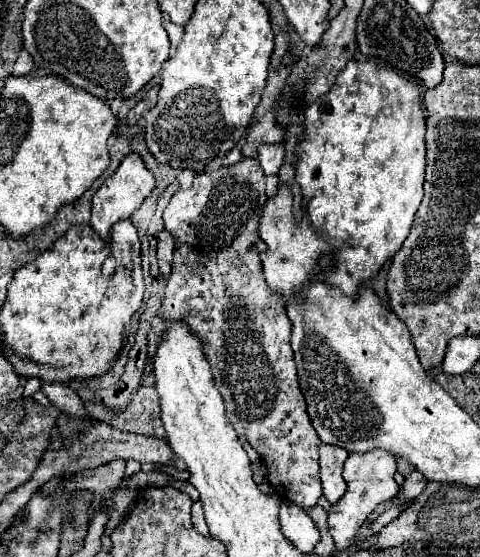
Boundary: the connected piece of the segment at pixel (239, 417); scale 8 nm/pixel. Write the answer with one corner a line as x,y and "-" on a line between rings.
241,159
239,163
231,165
231,167
221,167
217,171
211,171
211,173
201,173
195,177
193,185
189,189
179,189
165,213
163,213
163,221
165,221
165,229
169,229
173,233
173,237
177,239
177,245
175,245
175,259
173,259
173,271
167,279
167,287
165,287
165,297
163,297
163,303
161,303
161,309
159,309
159,323
151,325
151,329
147,331
147,357
153,359
155,357
155,351
163,339
163,333
169,325
169,321
185,321
189,323
189,329
191,333
195,333
195,337
203,343
203,353
207,355
209,363
211,363
211,371
213,371
213,381
215,381
215,387
219,389
219,393
223,395
223,401
225,401
225,411
227,411
227,417
231,421
231,425
235,427
235,431
239,435
245,435
247,441
251,443
251,447
259,453
261,461
265,463
267,471
269,471
269,481
271,485
277,489
277,493
281,493
285,499
301,505
301,507
313,507
317,503
317,499
321,497
321,481
319,481
319,437
309,421
309,415
307,415
307,407
305,407
305,399
303,399
303,393
299,389
299,383
297,383
297,369
295,369
295,361
293,361
293,351
291,351
291,345
289,345
289,339
291,339
291,321
287,319
287,313
285,313
285,307
283,307
283,299
279,295
273,295
269,289
267,289
267,283
263,281
263,271
261,271
261,259
259,259
259,251
257,251
257,245
259,245
259,235
257,235
257,227
259,227
259,215
261,215
261,209
267,201
267,193
265,193
265,173
259,165
257,159

